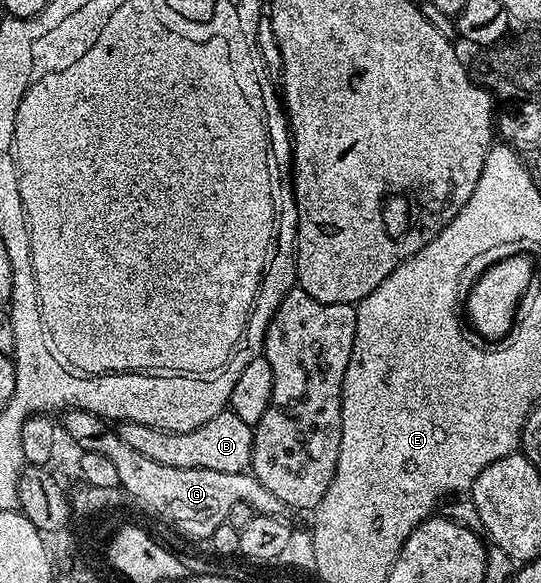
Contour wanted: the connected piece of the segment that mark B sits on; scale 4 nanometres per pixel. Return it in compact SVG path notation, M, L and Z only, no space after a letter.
M228 408L191 432L168 434L159 428L147 428L147 424L134 422L120 423L116 432L119 440L124 440L133 451L171 468L207 468L211 472L244 474L253 460L253 427L243 424L243 420Z

